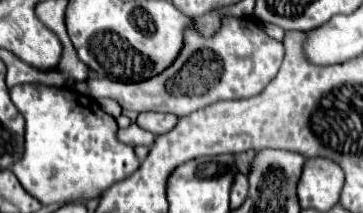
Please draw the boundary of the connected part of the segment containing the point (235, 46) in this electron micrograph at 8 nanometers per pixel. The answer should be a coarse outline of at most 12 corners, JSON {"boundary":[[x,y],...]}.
{"boundary":[[227,17],[141,83],[89,79],[95,99],[185,117],[259,95],[283,45]]}

